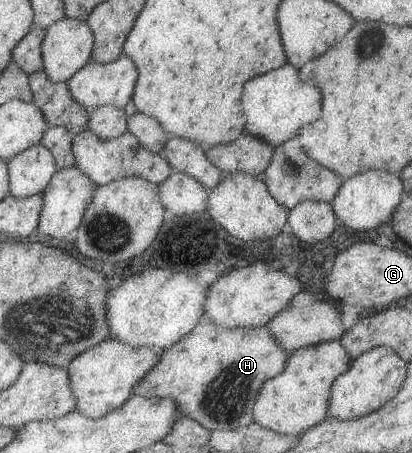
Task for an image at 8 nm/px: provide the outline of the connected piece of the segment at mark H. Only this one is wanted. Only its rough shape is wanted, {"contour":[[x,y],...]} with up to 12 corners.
{"contour":[[203,317],[131,394],[208,431],[252,422],[286,352]]}

